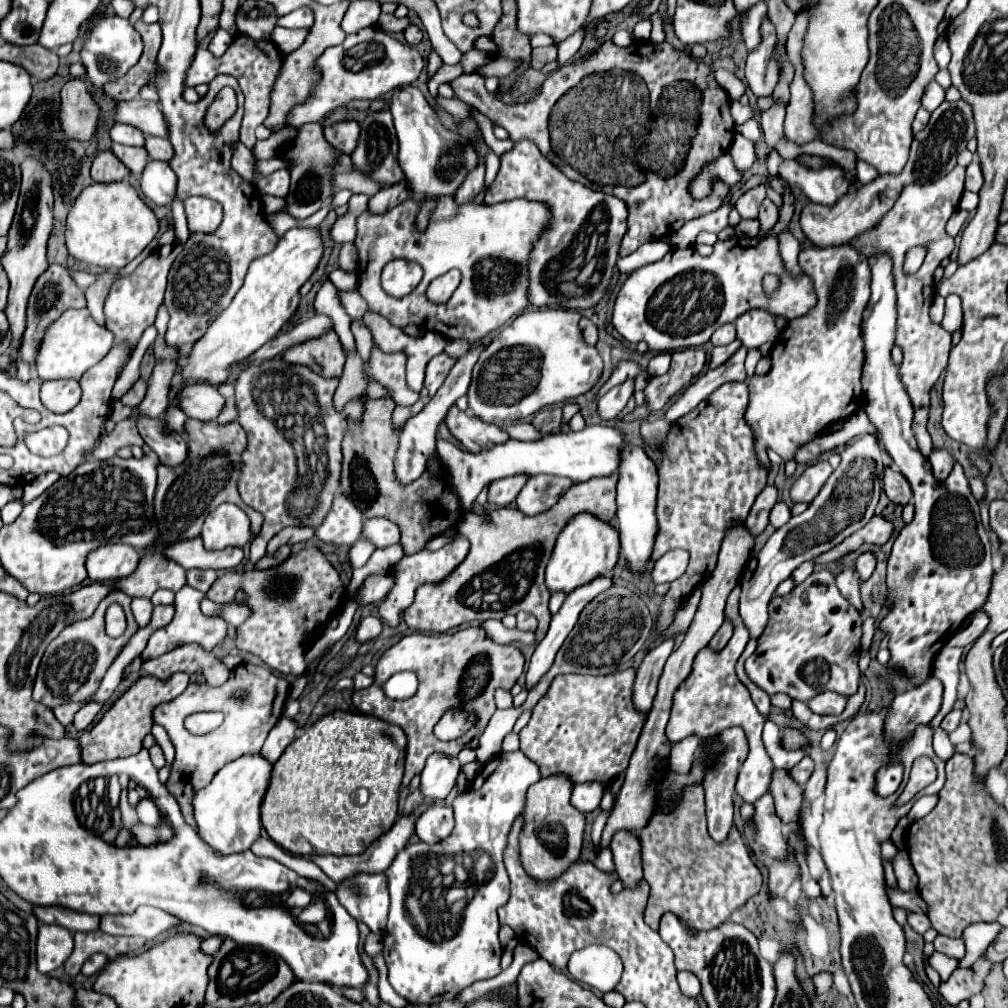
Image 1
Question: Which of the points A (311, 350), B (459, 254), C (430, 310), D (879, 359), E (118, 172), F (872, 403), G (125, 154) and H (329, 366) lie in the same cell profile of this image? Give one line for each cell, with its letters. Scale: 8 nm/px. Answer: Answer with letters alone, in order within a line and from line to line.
A H
B C
D F
E
G

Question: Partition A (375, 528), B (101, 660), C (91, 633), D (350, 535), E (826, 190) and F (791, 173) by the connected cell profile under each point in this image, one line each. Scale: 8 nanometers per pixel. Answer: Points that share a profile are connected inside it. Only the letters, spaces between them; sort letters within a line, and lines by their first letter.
A
B C
D
E F

